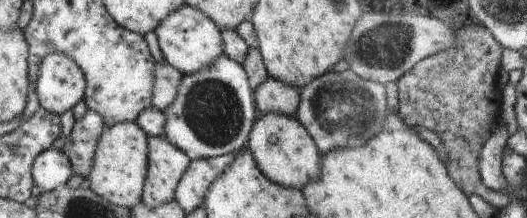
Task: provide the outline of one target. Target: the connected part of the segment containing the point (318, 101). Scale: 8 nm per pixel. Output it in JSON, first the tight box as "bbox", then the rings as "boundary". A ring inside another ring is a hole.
{"bbox":[296,69,388,155],"boundary":[[[352,69],[335,73],[333,70],[312,79],[300,89],[296,113],[299,123],[313,138],[321,155],[343,147],[360,146],[375,137],[388,114],[385,86],[359,77]]]}

